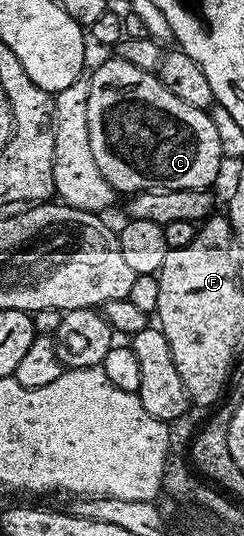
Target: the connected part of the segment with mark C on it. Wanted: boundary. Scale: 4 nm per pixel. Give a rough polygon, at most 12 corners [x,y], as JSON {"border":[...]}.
{"border":[[118,57],[90,72],[93,161],[119,193],[202,191],[210,114]]}

